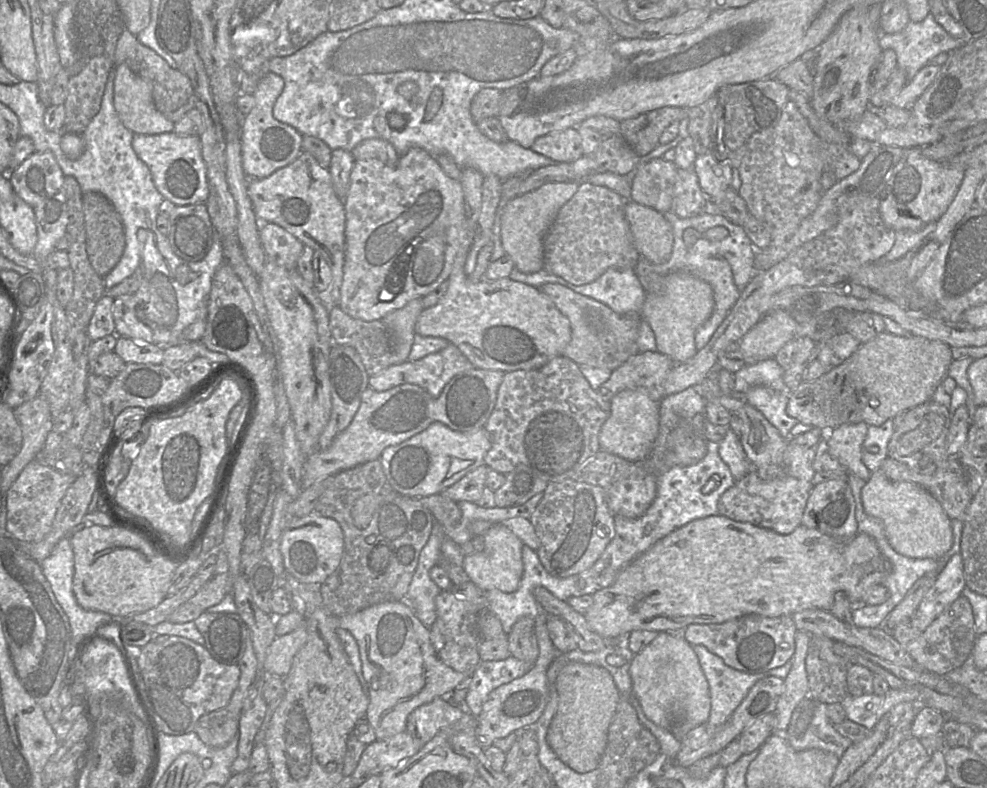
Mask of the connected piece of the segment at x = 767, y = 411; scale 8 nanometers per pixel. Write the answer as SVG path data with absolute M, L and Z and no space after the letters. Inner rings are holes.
M755 386L747 392L747 402L759 410L786 439L798 420L787 414L788 391L777 391L767 386Z

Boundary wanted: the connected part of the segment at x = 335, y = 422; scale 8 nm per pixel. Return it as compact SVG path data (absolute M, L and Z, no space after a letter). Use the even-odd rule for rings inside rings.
M332 340L328 355L328 377L332 409L330 419L318 441L318 449L322 451L330 447L337 435L341 433L353 419L361 404L362 394L369 386L370 375L367 373L361 357L355 348L334 343Z

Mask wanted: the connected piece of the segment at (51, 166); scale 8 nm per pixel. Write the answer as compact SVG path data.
M50 151L34 152L15 170L9 171L7 174L14 193L29 204L35 213L38 241L34 248L33 256L43 268L42 277L45 293L48 289L57 290L58 270L50 268L46 260L56 250L57 242L66 233L68 208L64 189L65 175Z

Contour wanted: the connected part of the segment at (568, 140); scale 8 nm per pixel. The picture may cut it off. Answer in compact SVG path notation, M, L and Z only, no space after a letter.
M577 128L541 136L535 140L531 148L555 163L572 163L583 156L581 136Z

